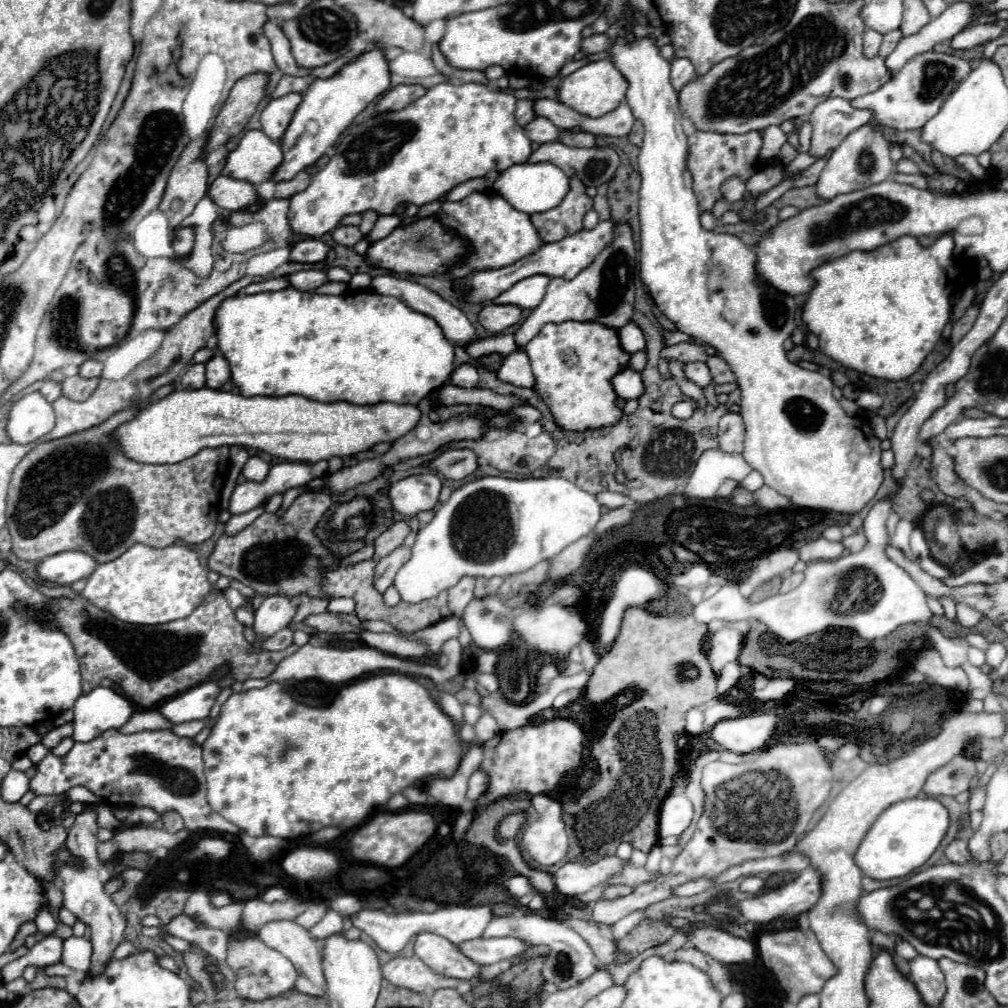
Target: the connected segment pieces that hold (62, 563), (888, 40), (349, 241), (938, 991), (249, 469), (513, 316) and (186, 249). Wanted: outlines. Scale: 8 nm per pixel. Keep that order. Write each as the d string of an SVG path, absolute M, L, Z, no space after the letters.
M65 551L41 561L37 567L37 573L41 575L43 581L57 583L57 585L71 585L79 579L89 577L89 573L93 573L95 567L97 567L97 561L93 561L89 553Z
M893 29L893 31L885 33L885 37L883 37L883 45L881 45L879 55L881 55L881 57L887 57L887 55L895 49L895 45L899 43L899 39L901 39L901 37L903 37L901 29Z
M339 225L333 229L331 235L339 245L345 245L345 247L353 247L363 237L359 227L353 227L353 225Z
M919 955L909 963L909 977L927 1005L937 1005L945 995L945 979L935 959Z
M251 457L245 467L243 467L243 475L249 479L249 481L263 481L269 473L269 463L265 463L261 457Z
M489 303L487 307L481 309L479 323L491 333L503 333L505 329L517 325L521 321L521 315L523 315L523 309L517 305L493 305L493 303Z
M193 227L177 229L175 231L175 241L173 241L173 249L175 249L177 257L187 257L193 251L193 241L195 241Z

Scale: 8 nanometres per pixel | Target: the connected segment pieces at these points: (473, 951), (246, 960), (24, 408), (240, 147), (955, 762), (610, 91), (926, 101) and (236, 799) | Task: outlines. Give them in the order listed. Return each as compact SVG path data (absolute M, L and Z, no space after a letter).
M477 937L473 941L463 941L457 945L465 957L469 957L477 965L491 965L501 959L515 959L521 957L523 951L529 947L525 941L515 937L501 937L501 939L483 939Z
M235 931L229 937L229 959L225 959L227 965L235 971L235 993L239 999L247 1001L263 1001L273 995L283 995L289 991L295 991L295 981L297 981L297 969L293 963L283 957L281 953L269 949L257 935L245 933L245 931Z
M35 391L23 395L13 403L7 423L7 435L15 443L33 443L47 435L53 425L53 405L39 391Z
M247 131L243 135L243 139L237 143L237 147L229 151L221 173L257 185L257 183L269 181L271 175L273 175L273 171L281 165L281 161L283 161L283 153L281 153L281 147L279 147L277 141L269 139L263 131Z
M957 755L947 765L943 765L941 769L933 771L927 777L923 785L923 793L929 797L939 797L939 795L957 797L959 793L969 789L969 781L975 775L977 775L977 769L975 769L973 759L965 755Z
M601 59L601 61L591 61L581 69L577 69L575 73L567 75L559 87L559 101L587 117L601 117L613 111L625 99L625 91L627 91L625 77L617 71L611 59Z
M929 51L913 57L893 81L887 81L881 89L873 93L853 99L851 105L857 109L871 109L875 113L875 121L881 127L893 127L897 131L921 129L941 109L943 101L951 95L955 85L961 83L963 77L967 77L969 71L969 61L955 55Z
M383 673L383 675L357 679L345 685L329 707L311 707L311 705L295 701L291 693L285 689L285 683L281 681L271 681L269 685L261 689L247 689L247 691L231 693L229 699L221 705L219 717L211 727L209 739L201 747L203 747L205 775L207 775L209 805L217 813L221 813L221 817L235 823L239 829L243 829L249 835L255 835L255 837L273 835L281 839L297 839L303 835L311 835L323 827L343 827L343 829L357 827L367 817L371 817L377 811L377 807L385 807L391 795L403 791L405 787L427 777L451 777L457 771L457 765L461 763L461 757L463 757L463 741L459 739L451 717L441 711L441 707L431 699L429 691L423 685L419 685L415 679L403 673Z

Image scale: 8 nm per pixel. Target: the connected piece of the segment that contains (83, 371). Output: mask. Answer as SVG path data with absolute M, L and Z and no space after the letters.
M87 359L87 361L81 365L79 375L81 375L81 377L99 377L99 375L101 375L101 369L103 369L103 365L101 365L99 361Z

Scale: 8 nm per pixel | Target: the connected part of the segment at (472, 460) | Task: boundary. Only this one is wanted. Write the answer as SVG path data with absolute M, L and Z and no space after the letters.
M449 449L429 461L429 467L447 479L465 479L477 469L477 457L471 449Z

